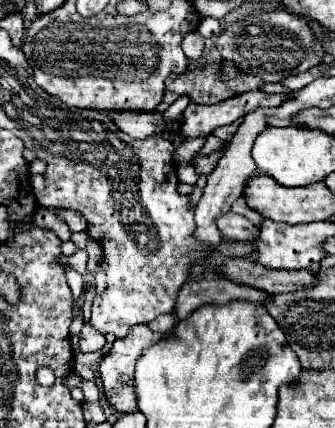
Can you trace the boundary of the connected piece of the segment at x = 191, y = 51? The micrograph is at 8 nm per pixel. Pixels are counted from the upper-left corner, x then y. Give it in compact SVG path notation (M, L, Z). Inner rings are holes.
M195 30L195 32L189 32L187 38L183 38L183 52L189 60L197 60L201 58L201 52L205 48L205 40L203 36Z

